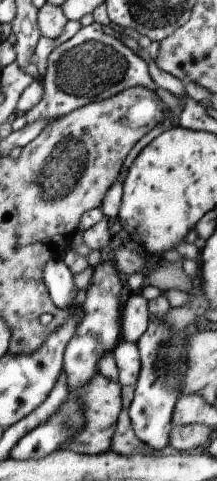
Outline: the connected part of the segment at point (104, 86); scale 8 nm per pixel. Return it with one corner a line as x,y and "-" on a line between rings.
96,22
81,26
70,39
56,45
49,53
38,78
43,90
41,99
23,113
27,122
39,118
51,121
89,102
110,98
135,86
148,90
157,87
149,77
147,63
121,40
102,33
101,26

